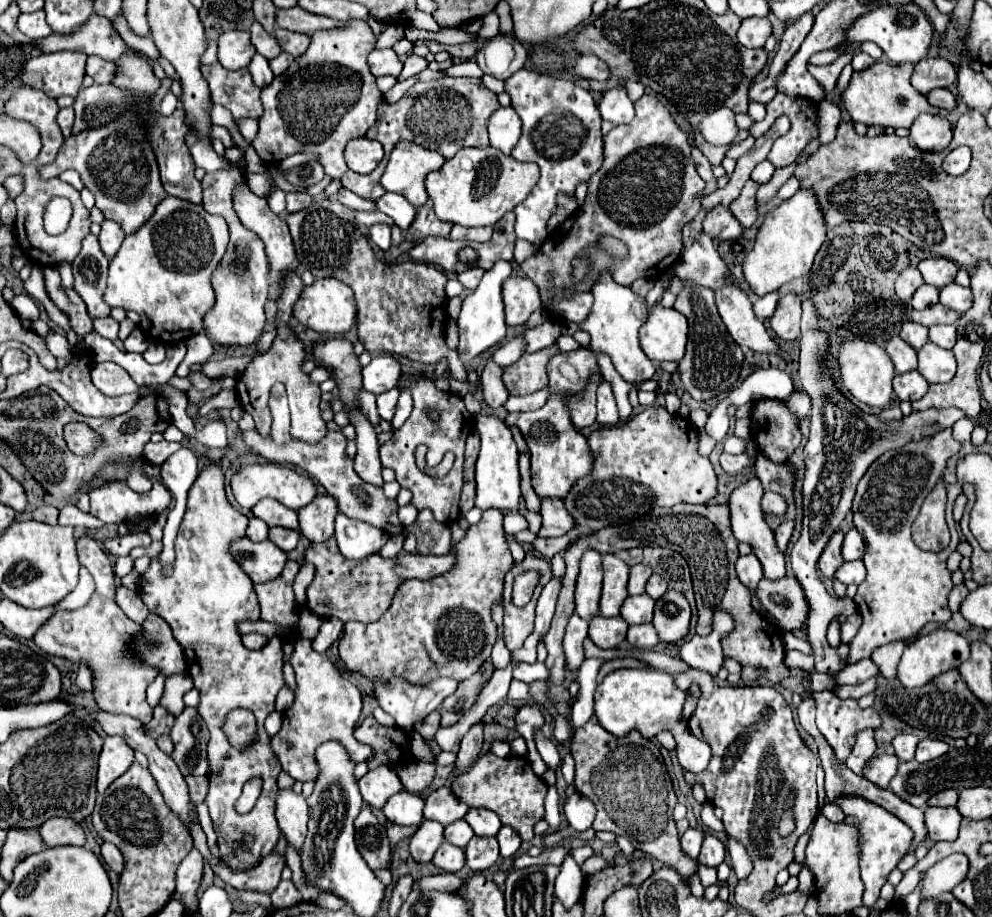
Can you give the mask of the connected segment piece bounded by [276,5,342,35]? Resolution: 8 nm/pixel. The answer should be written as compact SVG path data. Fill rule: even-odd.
M298 5L292 7L292 9L278 9L276 23L282 29L298 31L298 33L306 33L306 35L312 35L314 31L320 31L320 29L334 29L334 27L342 25L336 19L328 19L328 17L322 17L322 15L312 15L312 13L304 11Z

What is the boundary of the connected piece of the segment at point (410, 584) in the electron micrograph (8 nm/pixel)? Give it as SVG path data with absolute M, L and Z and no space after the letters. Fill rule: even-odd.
M488 509L480 523L466 531L466 537L456 543L458 561L454 569L428 581L410 579L396 591L386 615L368 625L346 623L340 639L340 659L350 671L358 671L388 681L394 675L410 683L424 685L438 675L462 677L476 673L490 657L496 641L496 625L490 619L490 605L502 601L504 573L512 567L504 529L504 513Z

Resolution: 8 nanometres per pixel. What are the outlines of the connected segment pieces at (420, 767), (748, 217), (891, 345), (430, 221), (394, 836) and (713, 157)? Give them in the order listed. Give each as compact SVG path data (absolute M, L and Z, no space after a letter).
M408 761L400 767L396 767L396 775L400 777L406 791L422 793L424 789L430 787L430 783L436 775L436 765L434 763L422 763L422 761Z
M748 180L740 197L734 199L730 203L730 211L732 215L740 221L742 227L752 227L758 219L758 209L756 209L756 192L758 191L759 184L753 180Z
M894 335L888 341L886 351L896 367L896 373L908 373L908 371L916 369L916 351L908 343L904 343L904 339L900 335Z
M428 201L424 207L418 209L418 215L412 223L412 227L406 231L406 239L410 243L420 243L424 237L448 237L452 229L452 223L440 221L432 209L432 201Z
M390 823L388 825L388 839L390 839L390 845L392 845L392 851L394 851L394 845L404 839L404 837L412 837L416 833L418 827L414 825L396 825L396 823Z
M702 137L694 139L694 145L708 157L708 161L710 161L712 165L720 165L722 159L724 159L724 155L726 155L726 151L728 151L728 147L714 147L714 145L706 143Z

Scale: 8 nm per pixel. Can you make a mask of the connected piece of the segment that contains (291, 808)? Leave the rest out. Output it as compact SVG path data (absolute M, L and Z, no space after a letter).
M292 789L278 791L276 819L288 845L292 845L300 855L300 849L304 847L306 823L308 823L308 805L304 795L296 795Z

